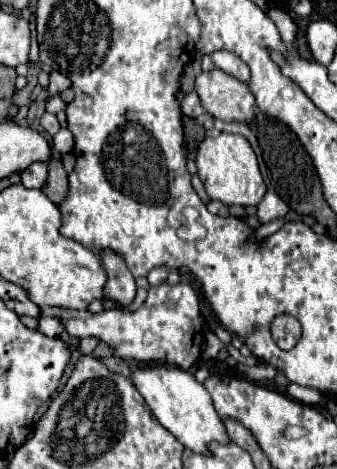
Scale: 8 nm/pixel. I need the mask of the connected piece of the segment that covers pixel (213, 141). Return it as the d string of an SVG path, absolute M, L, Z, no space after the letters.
M214 120L214 126L222 132L218 138L206 138L200 148L198 148L198 156L196 156L196 166L198 166L198 176L200 180L204 178L204 188L206 194L212 200L220 200L226 206L256 206L264 194L266 194L266 186L258 168L258 160L256 154L250 146L250 142L244 136L252 136L248 132L248 128L244 124L236 124L236 122L222 122L222 120Z

